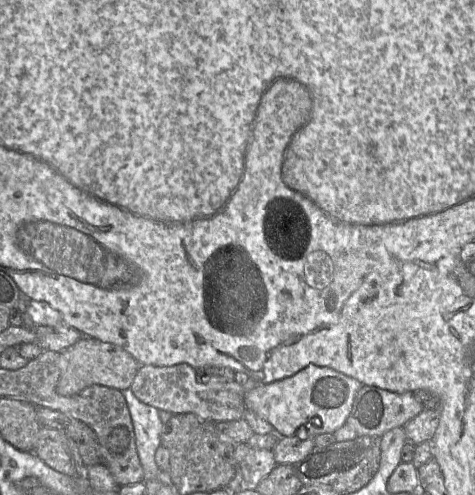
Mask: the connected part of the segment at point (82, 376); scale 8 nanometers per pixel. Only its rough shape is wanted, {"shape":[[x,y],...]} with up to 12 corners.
{"shape":[[82,337],[61,352],[56,391],[131,387],[138,361]]}

